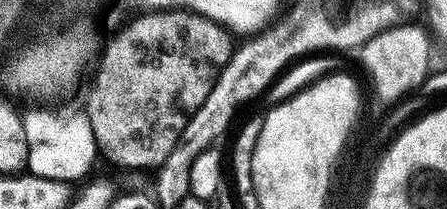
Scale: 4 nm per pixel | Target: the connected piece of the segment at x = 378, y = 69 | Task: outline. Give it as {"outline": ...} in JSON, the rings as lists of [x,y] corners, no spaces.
{"outline":[[[407,22],[399,24],[396,28],[390,28],[387,32],[376,34],[363,44],[360,49],[362,64],[366,67],[366,72],[370,75],[370,80],[374,83],[374,92],[382,100],[398,100],[409,97],[423,82],[426,81],[430,68],[430,40],[426,37],[426,32],[422,28],[417,28],[417,23]]]}

